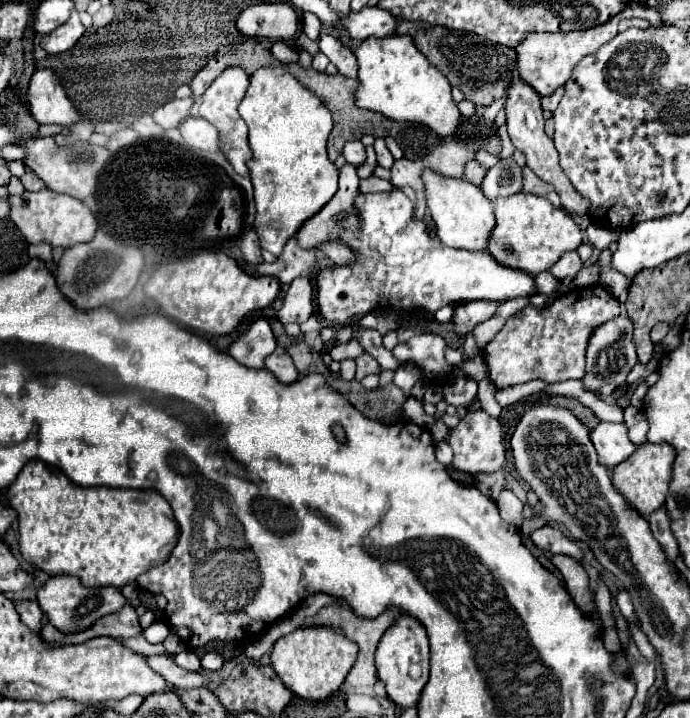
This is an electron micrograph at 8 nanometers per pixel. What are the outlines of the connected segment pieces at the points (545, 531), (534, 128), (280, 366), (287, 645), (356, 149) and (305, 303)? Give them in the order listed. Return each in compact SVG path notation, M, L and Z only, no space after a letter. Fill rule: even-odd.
M544 525L544 527L536 529L536 531L532 531L530 537L532 537L532 541L534 541L534 545L538 549L544 549L544 551L550 551L550 553L570 555L570 557L582 561L582 549L556 527Z
M516 81L514 85L508 87L508 101L506 101L506 115L508 115L508 135L512 145L526 155L526 165L546 183L550 183L556 193L560 195L562 209L574 215L592 215L592 205L586 197L582 197L572 183L566 179L560 163L558 163L558 151L554 147L554 141L544 133L544 117L542 117L542 107L540 107L540 95L528 87L524 81Z
M284 347L274 349L274 353L266 359L266 369L270 369L280 383L292 383L298 379L298 371Z
M300 627L286 637L280 637L272 647L272 667L282 683L304 699L326 699L336 693L352 669L358 655L358 645L332 627Z
M348 141L348 143L344 145L342 155L344 155L344 157L346 157L346 161L348 161L348 163L352 163L352 165L362 165L362 163L364 163L364 159L366 159L364 145L362 145L360 141Z
M298 277L286 291L284 305L278 311L278 319L286 323L304 323L316 313L316 289L310 277Z

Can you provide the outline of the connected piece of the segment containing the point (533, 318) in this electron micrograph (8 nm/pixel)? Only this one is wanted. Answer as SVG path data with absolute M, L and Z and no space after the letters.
M602 285L590 289L572 289L542 309L528 305L512 315L496 333L496 337L484 347L488 377L498 389L506 389L532 379L542 379L548 383L582 379L584 351L590 331L596 325L616 317L618 313L620 303Z

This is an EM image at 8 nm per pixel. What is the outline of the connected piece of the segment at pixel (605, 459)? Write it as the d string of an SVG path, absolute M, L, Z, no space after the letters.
M598 423L590 433L590 439L598 451L598 459L608 469L616 467L620 461L630 457L636 445L628 439L628 427L624 423Z

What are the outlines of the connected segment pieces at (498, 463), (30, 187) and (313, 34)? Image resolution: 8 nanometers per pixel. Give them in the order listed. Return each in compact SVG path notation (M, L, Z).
M478 409L478 411L470 411L466 413L466 417L450 431L450 437L448 437L448 443L454 451L454 467L458 471L466 471L466 473L492 473L492 471L498 471L502 469L504 461L506 461L506 449L504 449L504 433L502 433L502 427L500 423L490 417L486 411Z
M26 171L26 173L20 177L20 181L24 183L26 191L40 191L40 189L44 189L44 187L46 187L46 185L44 185L44 181L42 181L38 175L34 175L32 171Z
M304 12L301 18L302 31L313 41L319 38L321 32L321 22L316 15Z

